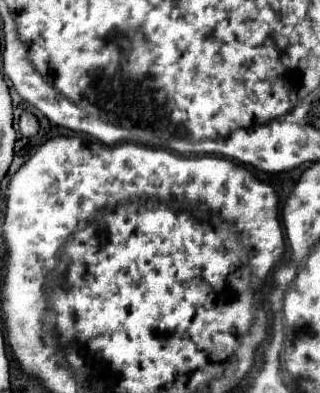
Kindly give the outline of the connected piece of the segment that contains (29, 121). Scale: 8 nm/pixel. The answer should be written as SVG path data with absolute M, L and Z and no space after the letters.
M25 111L21 115L21 119L19 119L19 131L21 131L21 135L23 137L33 137L33 135L37 135L37 129L39 129L39 125L37 125L35 115Z

